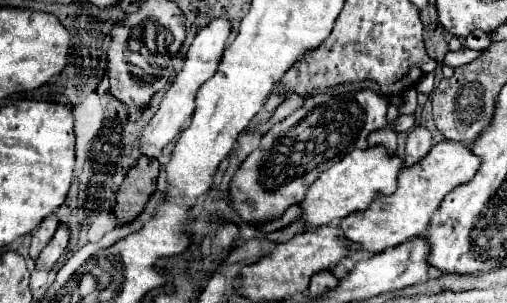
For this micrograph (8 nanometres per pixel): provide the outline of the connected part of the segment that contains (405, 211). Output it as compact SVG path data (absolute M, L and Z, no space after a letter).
M442 140L418 162L418 166L402 168L398 174L398 190L386 198L380 198L382 204L370 204L362 212L352 212L340 222L342 236L360 244L362 250L382 252L384 248L398 246L414 236L422 236L430 226L434 212L440 208L446 194L450 194L456 186L474 178L480 168L482 158L478 158L470 144L456 140Z

